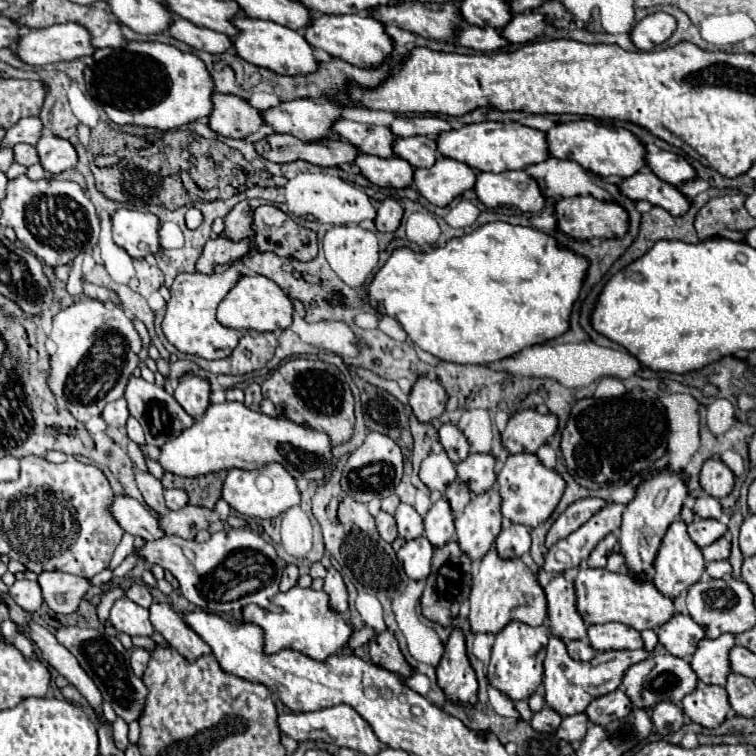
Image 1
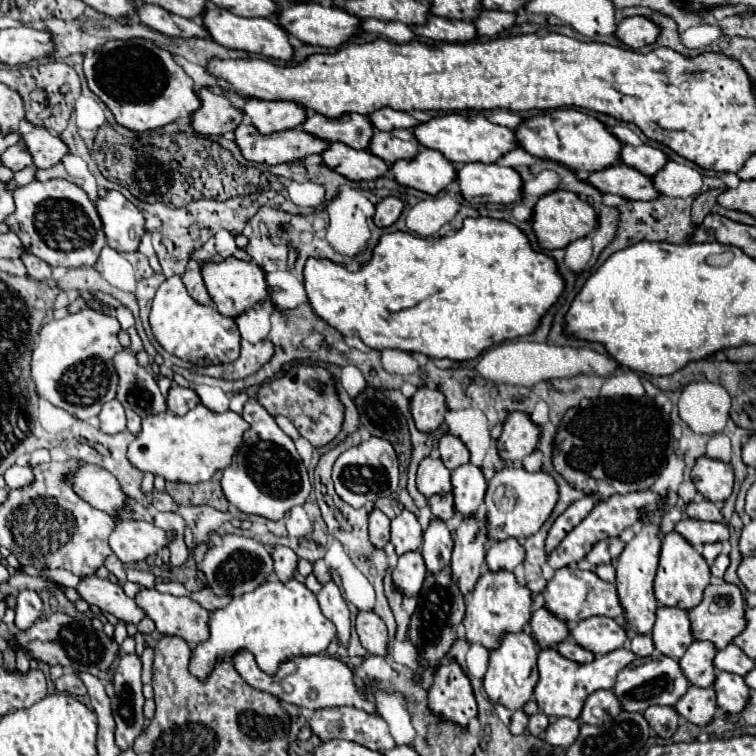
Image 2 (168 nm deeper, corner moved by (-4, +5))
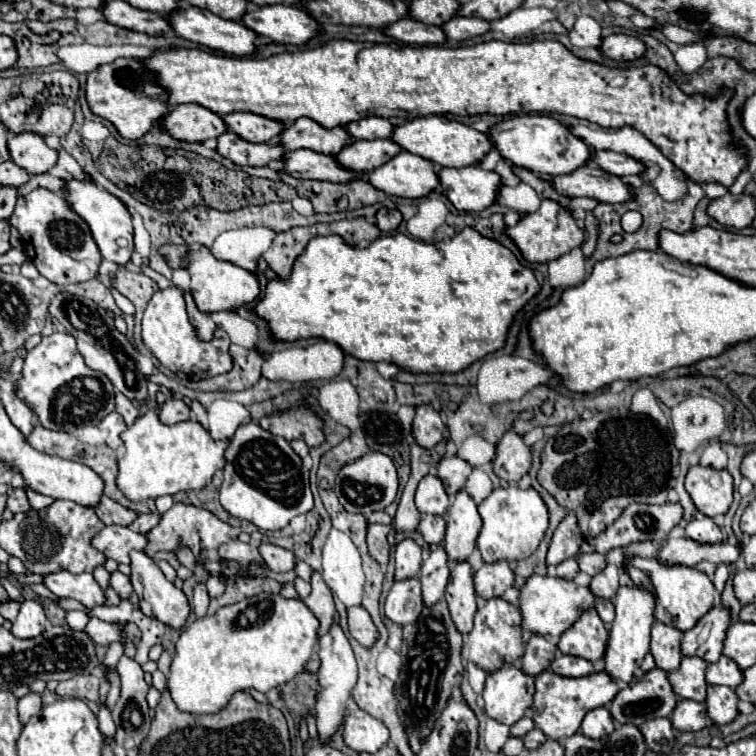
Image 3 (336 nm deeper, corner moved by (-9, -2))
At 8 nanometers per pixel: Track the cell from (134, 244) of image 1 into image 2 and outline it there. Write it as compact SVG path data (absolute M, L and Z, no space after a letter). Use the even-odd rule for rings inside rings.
M118 191L102 195L100 201L96 201L96 209L100 213L108 245L116 251L138 251L140 239L146 231L142 211Z

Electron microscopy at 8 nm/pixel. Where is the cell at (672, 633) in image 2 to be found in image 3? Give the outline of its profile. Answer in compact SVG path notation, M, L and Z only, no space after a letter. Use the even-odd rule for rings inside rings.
M655 622L651 628L651 646L649 652L655 658L657 668L671 672L679 668L681 662L681 632L677 632L675 628L669 628L661 622Z

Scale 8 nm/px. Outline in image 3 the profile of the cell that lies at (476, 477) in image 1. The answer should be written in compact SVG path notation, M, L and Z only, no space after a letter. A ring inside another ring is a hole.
M461 490L451 502L447 516L447 532L445 532L445 552L449 562L463 562L475 550L477 532L481 530L481 516L477 512L477 504L469 498L465 490Z

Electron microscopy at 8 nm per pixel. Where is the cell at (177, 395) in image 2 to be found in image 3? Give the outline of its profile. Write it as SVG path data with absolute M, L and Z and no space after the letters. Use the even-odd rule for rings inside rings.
M171 398L165 404L161 404L161 408L159 408L159 420L163 424L177 424L177 422L189 420L189 412L191 410L183 404L183 400Z

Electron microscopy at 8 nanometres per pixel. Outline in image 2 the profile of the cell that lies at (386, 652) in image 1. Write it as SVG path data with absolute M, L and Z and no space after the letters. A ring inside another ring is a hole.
M358 613L356 631L364 649L372 655L388 655L388 629L376 613Z

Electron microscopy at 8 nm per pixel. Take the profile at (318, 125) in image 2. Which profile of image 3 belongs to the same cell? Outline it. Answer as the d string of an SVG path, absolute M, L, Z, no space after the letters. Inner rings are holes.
M297 118L293 124L287 124L279 134L279 144L285 150L307 148L319 154L339 152L345 144L351 144L353 138L345 132L345 128L321 128L315 120Z

